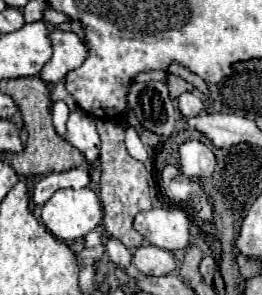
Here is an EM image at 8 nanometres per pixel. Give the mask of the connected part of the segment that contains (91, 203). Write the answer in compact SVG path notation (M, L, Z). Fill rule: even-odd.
M90 188L58 190L42 206L42 224L60 240L72 242L86 236L102 220L102 206Z

